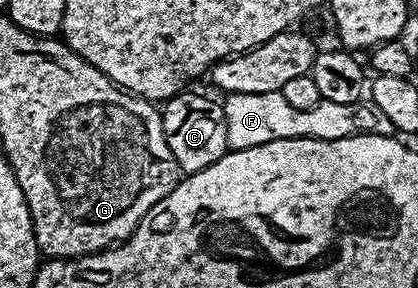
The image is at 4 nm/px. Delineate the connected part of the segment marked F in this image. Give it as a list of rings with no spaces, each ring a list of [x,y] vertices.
[[[260,92],[259,94],[229,94],[226,102],[221,103],[226,121],[226,145],[230,150],[256,148],[260,144],[268,144],[272,140],[285,138],[323,138],[336,140],[347,138],[353,134],[375,134],[391,137],[395,133],[392,120],[382,109],[376,108],[372,100],[359,100],[352,104],[332,104],[319,102],[316,108],[301,110],[292,108],[288,100],[284,100],[281,92]]]

